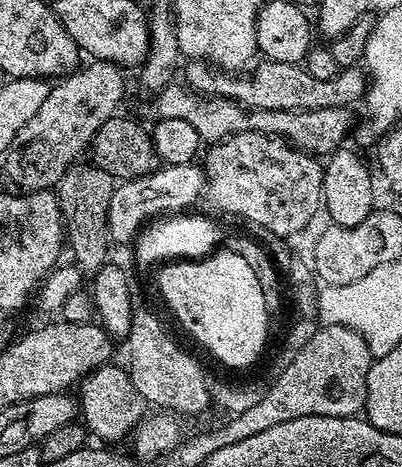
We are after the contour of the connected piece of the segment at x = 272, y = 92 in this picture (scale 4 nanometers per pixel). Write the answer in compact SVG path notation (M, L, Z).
M264 59L263 64L256 63L255 68L255 77L252 80L239 80L243 78L236 78L231 74L220 74L215 70L207 70L211 72L199 72L195 76L195 84L193 83L194 91L200 94L210 94L214 97L226 97L229 100L235 101L235 103L243 105L246 109L259 109L261 111L311 111L311 110L320 110L326 107L348 107L354 106L353 104L357 103L359 100L362 101L366 97L367 90L369 87L369 77L362 67L356 66L353 68L344 68L338 72L333 78L329 78L329 82L320 82L319 79L313 78L313 74L309 74L306 70L306 67L297 65L297 64L286 64L285 62L273 62L272 60Z

